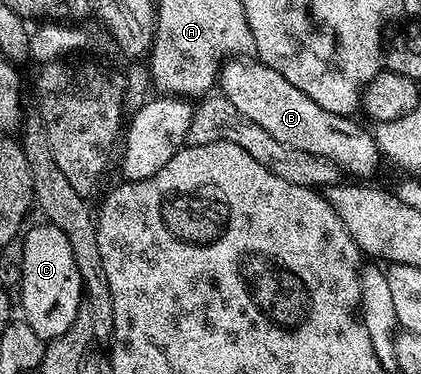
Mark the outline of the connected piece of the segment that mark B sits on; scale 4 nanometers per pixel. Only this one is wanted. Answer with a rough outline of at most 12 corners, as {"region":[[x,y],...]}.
{"region":[[229,59],[218,89],[278,143],[364,179],[376,138],[259,59]]}

